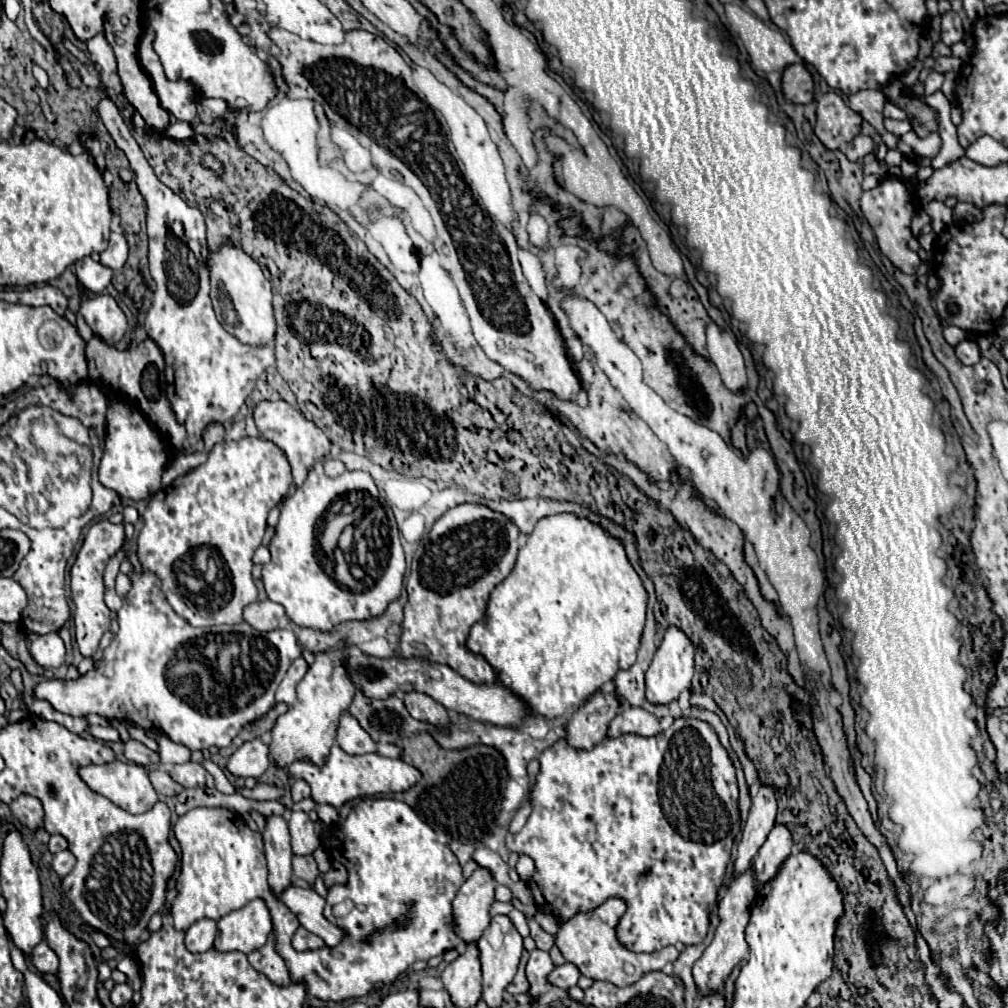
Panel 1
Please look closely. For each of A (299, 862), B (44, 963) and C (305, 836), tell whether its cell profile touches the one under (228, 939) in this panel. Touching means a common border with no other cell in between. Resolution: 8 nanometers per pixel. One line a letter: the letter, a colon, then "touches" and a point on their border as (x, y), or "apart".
A: apart
B: apart
C: apart

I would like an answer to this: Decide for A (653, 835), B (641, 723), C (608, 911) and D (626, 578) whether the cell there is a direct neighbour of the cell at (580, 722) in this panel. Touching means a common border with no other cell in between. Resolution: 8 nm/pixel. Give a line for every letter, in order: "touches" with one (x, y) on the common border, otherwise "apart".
A: touches (581, 748)
B: touches (612, 720)
C: apart
D: touches (588, 697)

